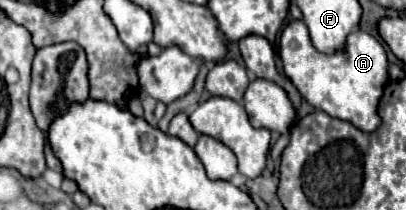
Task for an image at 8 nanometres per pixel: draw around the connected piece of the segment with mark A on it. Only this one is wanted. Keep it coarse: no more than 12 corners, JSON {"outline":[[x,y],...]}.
{"outline":[[303,22],[279,40],[285,76],[331,118],[379,128],[389,80],[383,44],[363,30],[323,54]]}

